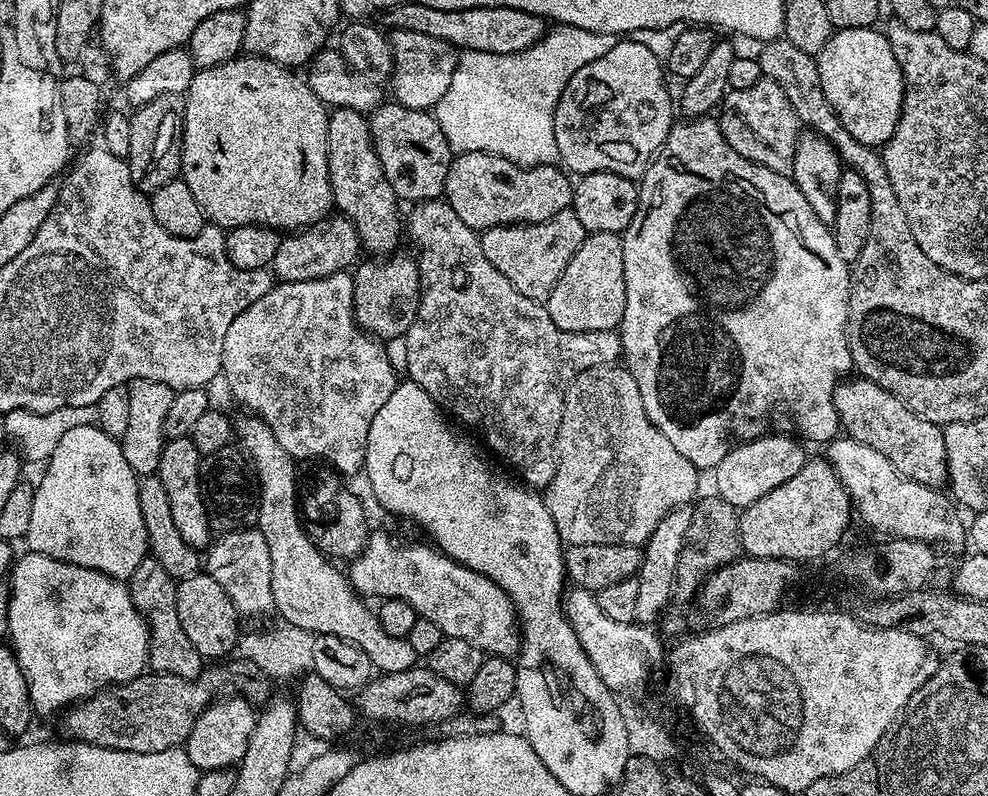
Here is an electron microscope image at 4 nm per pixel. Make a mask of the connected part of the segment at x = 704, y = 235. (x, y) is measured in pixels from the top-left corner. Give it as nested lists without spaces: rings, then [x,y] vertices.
[[[688,118],[683,122],[685,124],[673,123],[666,142],[644,171],[638,184],[638,210],[630,226],[622,234],[626,310],[618,331],[622,360],[634,382],[638,382],[642,406],[646,406],[650,422],[658,426],[662,434],[666,434],[666,439],[673,444],[674,450],[678,450],[678,454],[682,454],[682,458],[689,460],[697,470],[714,470],[736,445],[769,435],[773,429],[801,432],[796,434],[805,441],[813,440],[820,446],[827,445],[829,440],[835,440],[842,432],[838,410],[834,410],[834,390],[853,371],[848,345],[848,299],[852,285],[849,261],[838,254],[831,227],[823,224],[818,214],[814,214],[810,202],[806,202],[806,194],[798,190],[791,175],[775,172],[742,158],[742,154],[738,154],[738,150],[734,150],[734,146],[726,142],[715,119]]]

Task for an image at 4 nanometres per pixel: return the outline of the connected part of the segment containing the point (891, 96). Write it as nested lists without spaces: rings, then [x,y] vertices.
[[[879,27],[842,28],[833,31],[826,46],[816,57],[818,78],[822,78],[822,94],[842,122],[842,126],[858,142],[883,146],[894,134],[902,114],[904,79],[894,58],[887,35]]]

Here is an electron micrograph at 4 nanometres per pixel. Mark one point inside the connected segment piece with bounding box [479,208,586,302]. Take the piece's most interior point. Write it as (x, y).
(533, 256)

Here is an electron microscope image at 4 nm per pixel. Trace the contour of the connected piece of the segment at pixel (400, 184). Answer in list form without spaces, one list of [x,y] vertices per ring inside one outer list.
[[[395,102],[381,103],[375,112],[368,116],[370,134],[374,142],[374,150],[378,154],[378,162],[382,162],[382,170],[386,174],[386,182],[394,186],[394,194],[407,202],[421,200],[438,200],[443,197],[446,186],[446,174],[454,159],[452,147],[448,144],[446,134],[438,126],[435,115],[428,110],[410,110]]]

